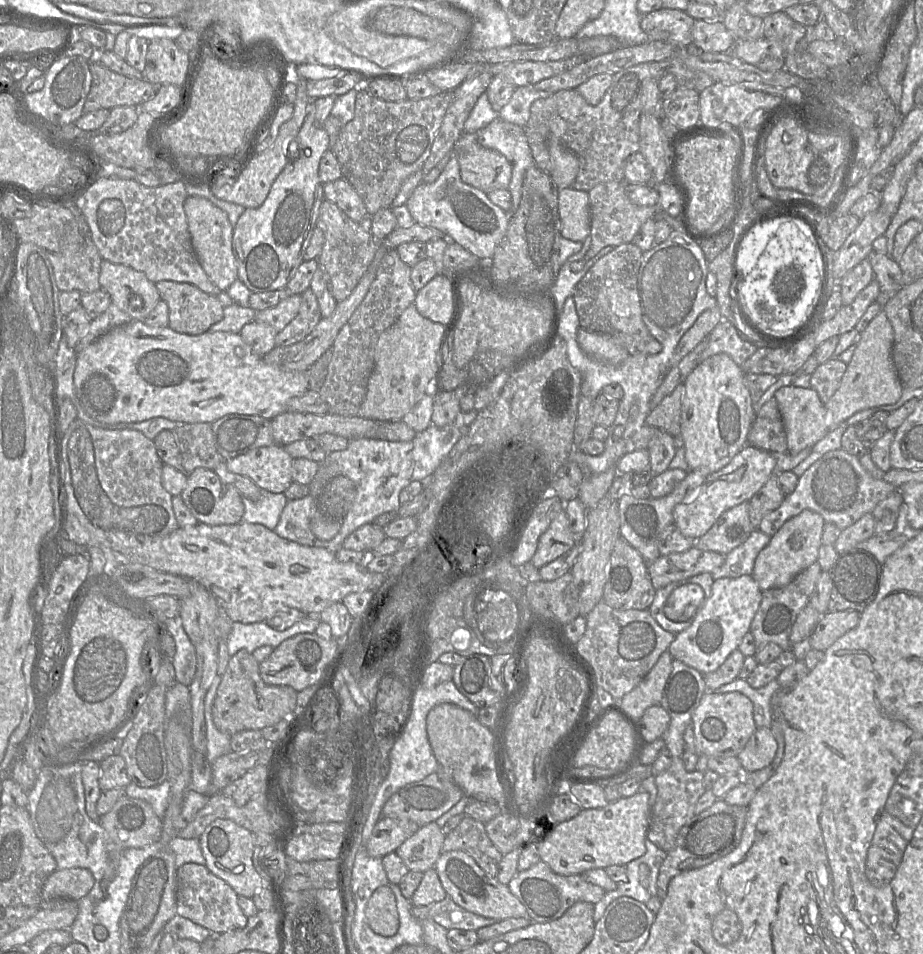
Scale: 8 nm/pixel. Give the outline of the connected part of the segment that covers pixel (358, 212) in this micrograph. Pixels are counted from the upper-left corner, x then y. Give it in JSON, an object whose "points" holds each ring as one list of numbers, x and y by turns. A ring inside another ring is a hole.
{"points":[[346,179,323,184,323,194,325,200,335,203,355,223,366,224,369,220,361,197]]}

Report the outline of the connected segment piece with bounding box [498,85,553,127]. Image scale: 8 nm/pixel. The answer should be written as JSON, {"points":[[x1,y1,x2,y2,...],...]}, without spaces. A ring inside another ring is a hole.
{"points":[[533,85,516,87,511,100,499,111,499,118,525,127,530,119,533,102,548,98,552,92,537,90]]}

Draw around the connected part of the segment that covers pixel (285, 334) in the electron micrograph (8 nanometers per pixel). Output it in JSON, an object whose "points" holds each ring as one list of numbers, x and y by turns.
{"points":[[308,288,301,294,296,317,275,337,275,346,290,346,304,339,322,318,317,298]]}

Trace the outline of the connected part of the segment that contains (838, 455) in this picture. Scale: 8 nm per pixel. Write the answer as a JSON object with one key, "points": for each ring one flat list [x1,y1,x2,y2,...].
{"points":[[842,448,832,450,825,453,799,477,795,490,785,496,777,509,762,518,758,529,772,537,788,519,809,509,819,513,826,523,833,523,840,530,844,530,865,514,872,513,877,504,896,489,885,480,872,477,854,455]]}

